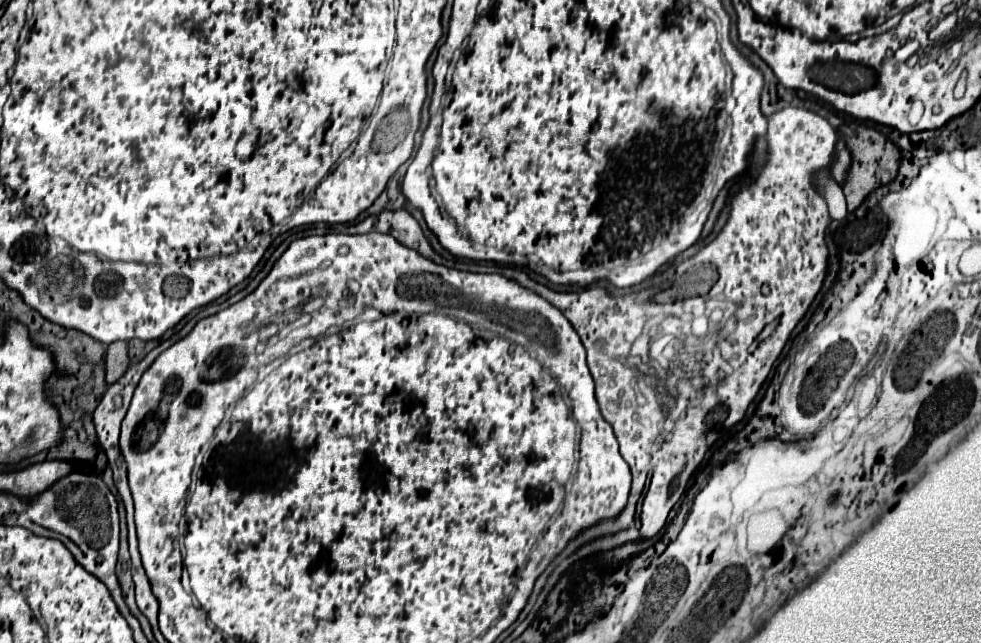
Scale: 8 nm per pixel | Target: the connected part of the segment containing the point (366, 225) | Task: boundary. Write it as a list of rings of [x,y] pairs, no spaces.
[[[399,208],[395,212],[393,210],[383,210],[379,216],[367,216],[361,222],[345,226],[345,232],[349,232],[349,234],[365,234],[365,232],[373,232],[373,230],[391,232],[401,244],[405,244],[409,248],[415,248],[417,252],[431,258],[433,262],[443,262],[445,264],[445,260],[429,244],[429,240],[423,234],[419,222],[407,212],[407,208]]]

